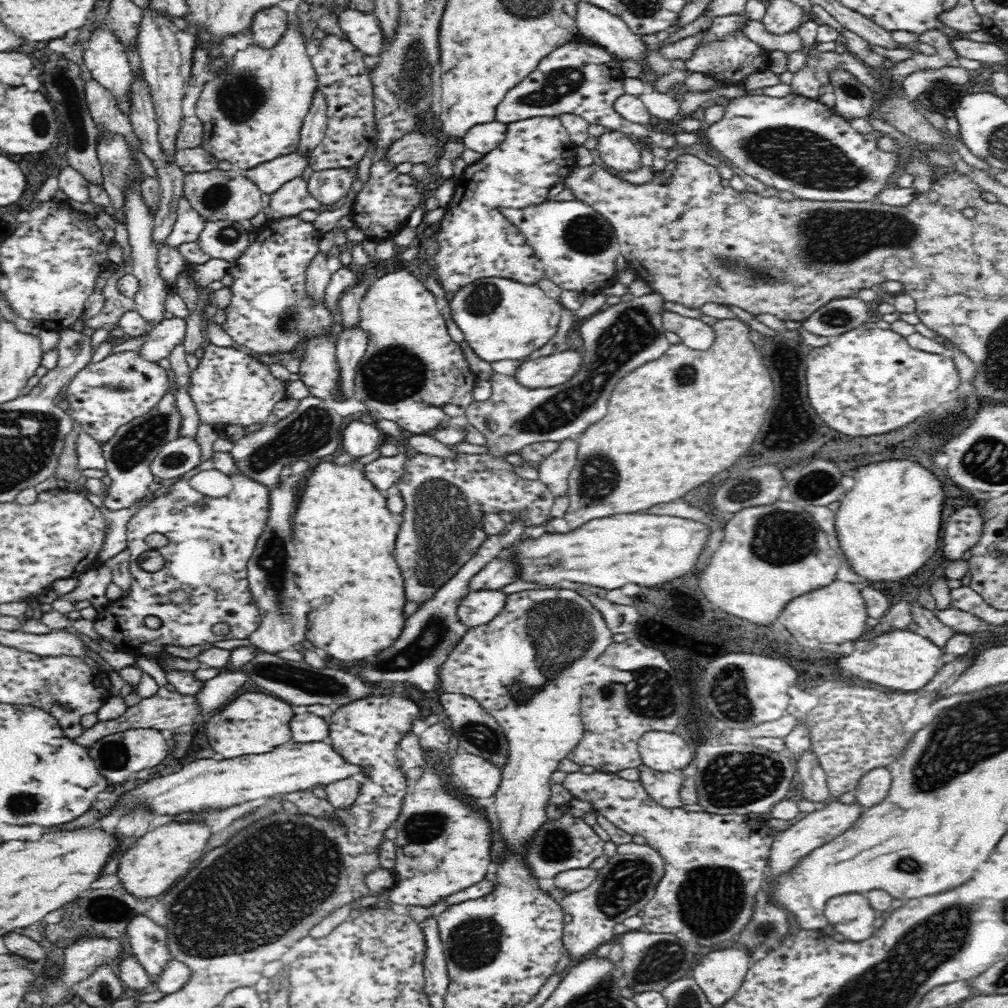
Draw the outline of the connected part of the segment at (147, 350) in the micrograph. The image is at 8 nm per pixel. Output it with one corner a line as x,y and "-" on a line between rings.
184,318
165,319
153,326
147,334
138,355
148,362
166,359
172,350
183,342
186,323

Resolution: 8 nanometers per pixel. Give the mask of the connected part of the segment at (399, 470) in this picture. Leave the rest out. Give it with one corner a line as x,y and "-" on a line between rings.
404,451
396,456
381,456
363,466
368,479
374,483
380,491
388,490
398,484
406,468
407,458

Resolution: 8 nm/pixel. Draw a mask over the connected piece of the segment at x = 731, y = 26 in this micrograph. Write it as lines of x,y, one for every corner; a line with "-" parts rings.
746,13
727,14
708,20
707,29
700,32
699,43
685,64
692,72
701,72
716,82
742,85
748,74
765,70
768,64
768,51
755,43
744,33
749,17

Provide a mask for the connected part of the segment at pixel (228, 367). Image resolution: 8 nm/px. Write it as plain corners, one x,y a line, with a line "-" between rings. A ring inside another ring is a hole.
204,345
204,356
190,374
188,391
195,402
200,422
205,420
217,431
228,424
262,425
278,400
286,398
286,383
272,375
269,365
252,357
249,351
235,346
222,348

